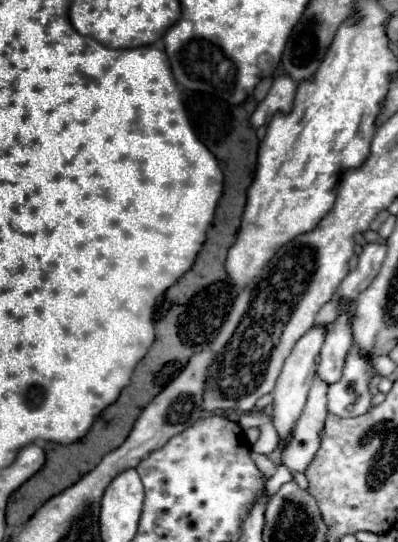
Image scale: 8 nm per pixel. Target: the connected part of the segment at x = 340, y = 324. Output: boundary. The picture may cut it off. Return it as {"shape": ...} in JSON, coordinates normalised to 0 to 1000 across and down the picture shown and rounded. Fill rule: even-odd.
{"shape":[[[859,554],[849,561],[859,576],[834,594],[834,605],[819,613],[819,627],[804,646],[804,672],[799,672],[799,690],[824,708],[854,697],[864,661],[884,638],[884,572],[869,572],[869,565],[879,565],[884,557]]]}

